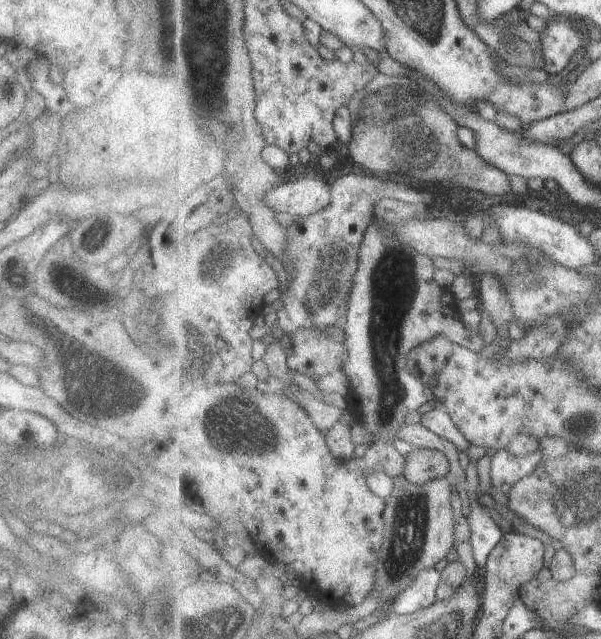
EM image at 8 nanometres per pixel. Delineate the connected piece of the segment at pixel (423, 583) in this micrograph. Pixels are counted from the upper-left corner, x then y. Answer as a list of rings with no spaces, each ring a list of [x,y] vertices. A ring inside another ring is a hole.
[[[437,568],[425,570],[391,606],[394,614],[415,614],[437,602],[437,588],[443,578]]]

